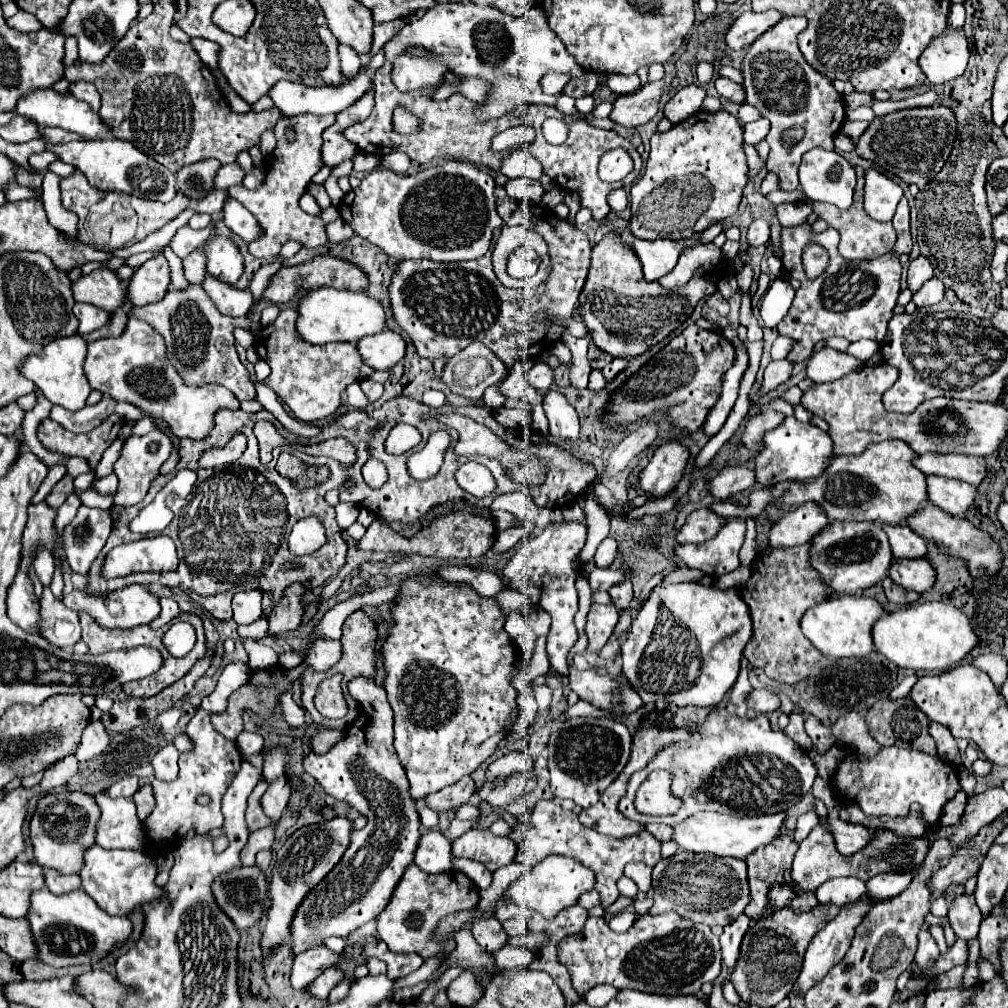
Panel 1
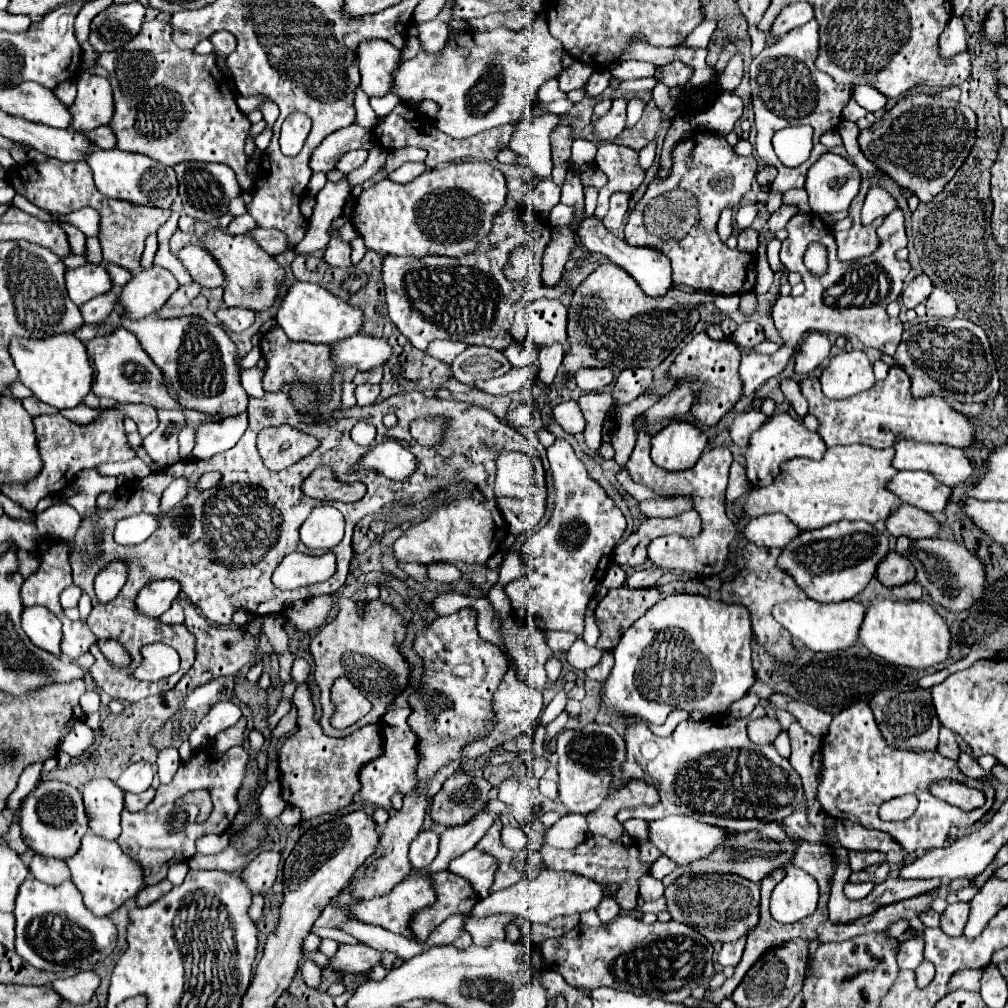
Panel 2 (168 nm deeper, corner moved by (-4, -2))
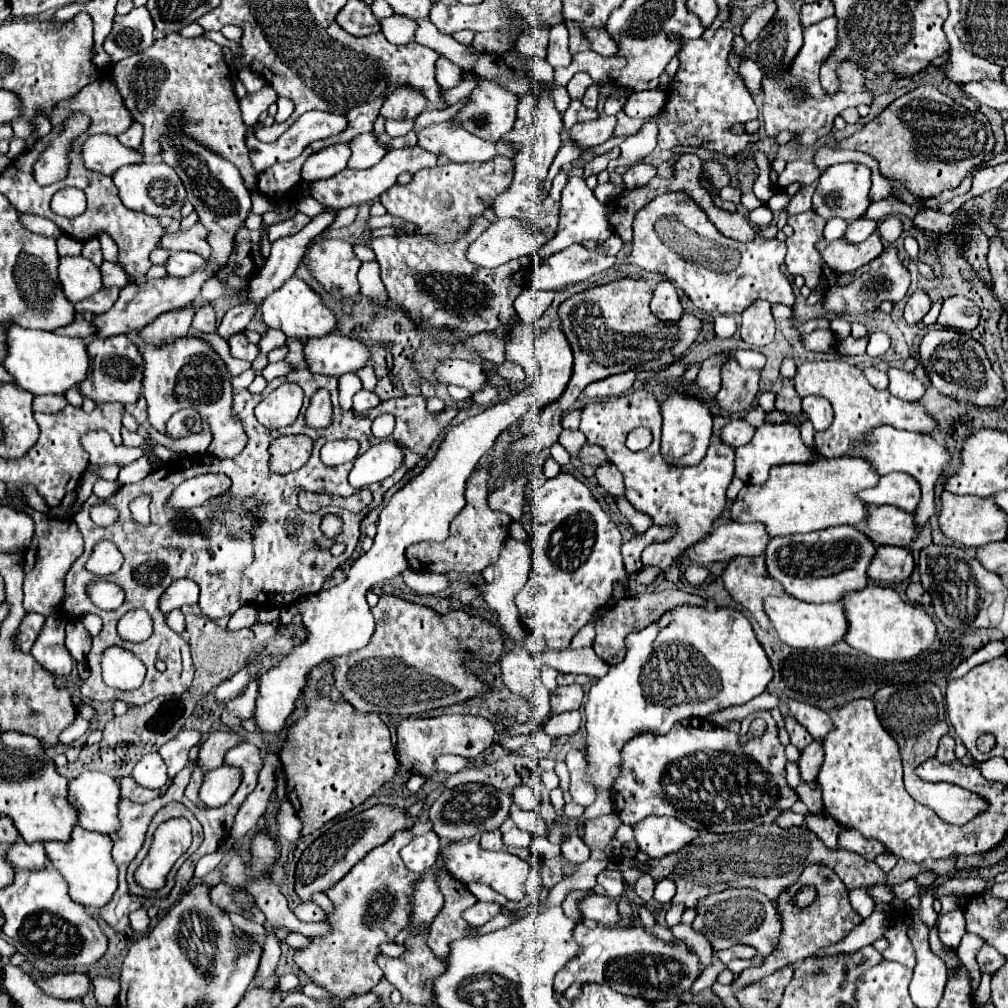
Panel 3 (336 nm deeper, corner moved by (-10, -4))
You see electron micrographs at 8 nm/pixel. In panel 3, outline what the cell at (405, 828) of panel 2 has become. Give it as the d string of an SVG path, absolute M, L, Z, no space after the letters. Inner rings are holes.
M411 828L393 834L385 844L377 846L357 862L337 886L329 888L325 894L333 900L335 914L327 916L327 920L333 926L333 932L325 938L313 938L307 948L295 952L297 966L307 972L315 984L325 986L339 998L369 992L381 980L381 968L373 962L379 944L393 942L399 930L407 926L409 890L413 890L419 874L405 868L399 850L411 840Z

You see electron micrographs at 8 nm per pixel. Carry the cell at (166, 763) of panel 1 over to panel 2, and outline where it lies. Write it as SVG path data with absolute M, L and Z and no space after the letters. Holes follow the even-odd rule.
M163 748L159 750L159 756L157 756L157 776L161 780L161 784L169 784L181 764L181 756L179 756L179 750L177 748Z

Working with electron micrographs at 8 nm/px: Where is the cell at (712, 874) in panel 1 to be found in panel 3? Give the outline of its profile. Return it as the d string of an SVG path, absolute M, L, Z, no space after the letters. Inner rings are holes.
M727 888L723 892L701 898L695 908L697 918L693 920L691 926L709 940L715 952L737 944L753 946L761 956L773 952L773 946L777 944L781 932L781 922L773 902L765 898L765 894L753 888Z

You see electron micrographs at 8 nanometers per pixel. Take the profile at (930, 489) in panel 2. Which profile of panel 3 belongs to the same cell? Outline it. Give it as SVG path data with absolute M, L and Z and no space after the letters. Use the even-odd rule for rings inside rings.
M887 474L881 476L875 488L863 490L861 500L865 504L891 504L911 514L917 512L921 502L921 484L909 474Z

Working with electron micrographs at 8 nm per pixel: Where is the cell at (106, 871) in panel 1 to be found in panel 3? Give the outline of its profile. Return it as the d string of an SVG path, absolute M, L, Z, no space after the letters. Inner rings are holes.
M75 826L71 834L71 842L45 842L45 852L53 864L55 870L63 874L63 878L69 884L69 896L87 906L87 908L103 908L111 902L113 894L117 892L117 864L111 856L113 840L99 832L89 832L81 826Z

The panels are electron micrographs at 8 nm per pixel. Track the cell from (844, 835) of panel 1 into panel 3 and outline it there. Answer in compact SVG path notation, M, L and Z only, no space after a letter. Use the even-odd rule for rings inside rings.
M885 852L885 854L881 854L881 856L877 856L877 858L875 858L875 864L877 864L883 872L889 872L889 870L897 864L897 856L893 856L893 854Z

